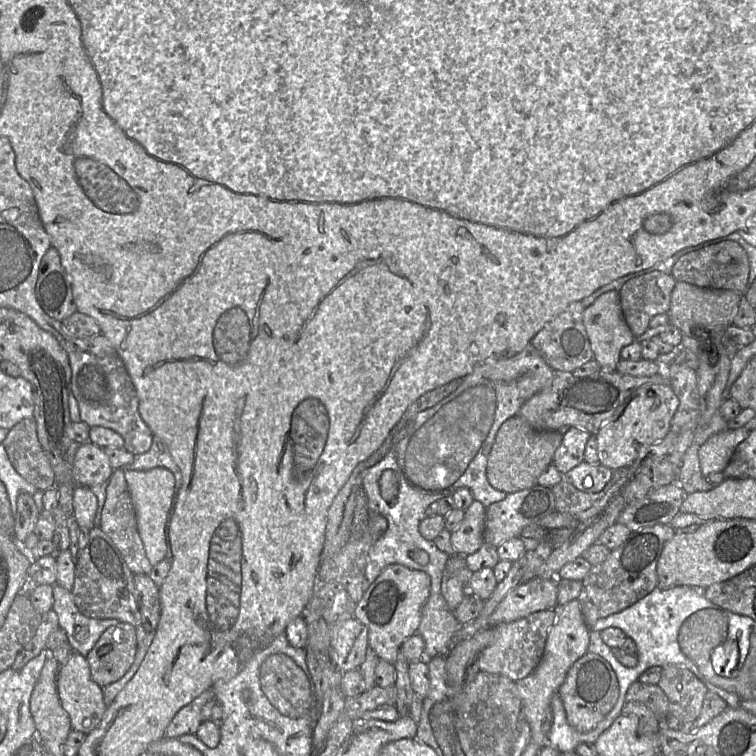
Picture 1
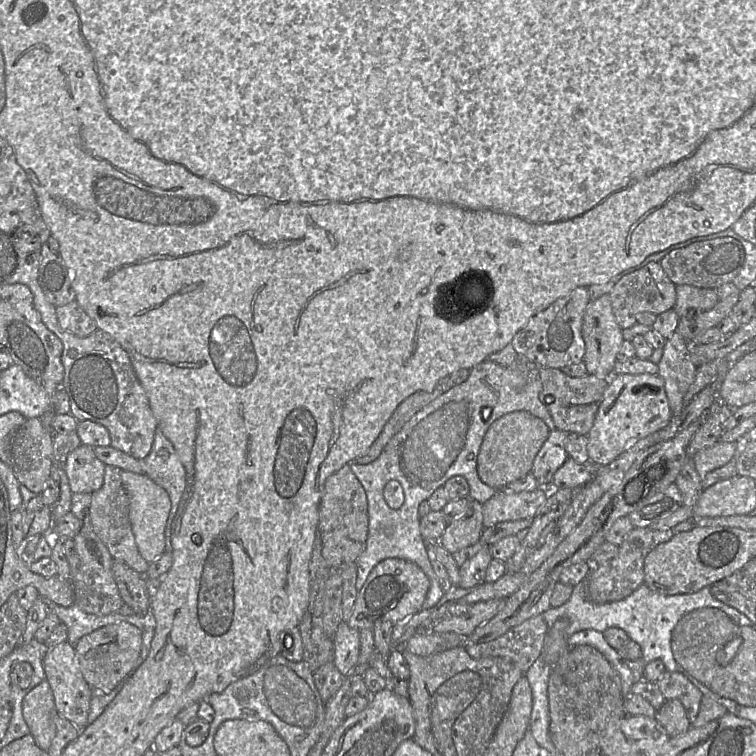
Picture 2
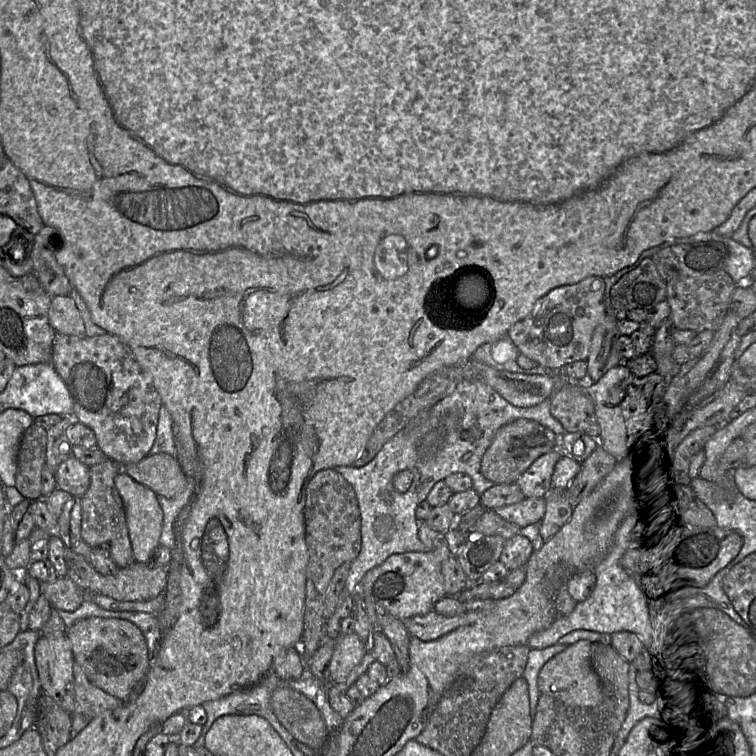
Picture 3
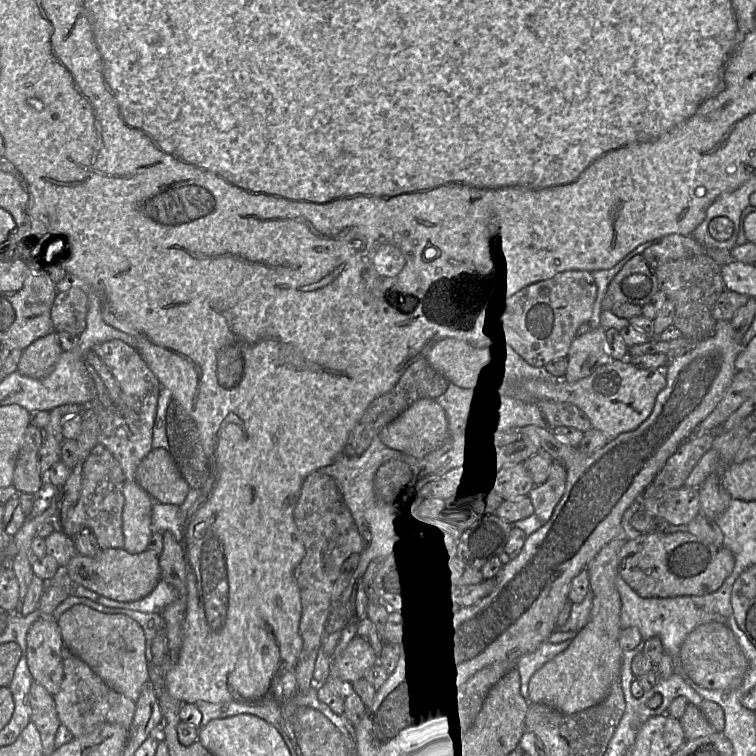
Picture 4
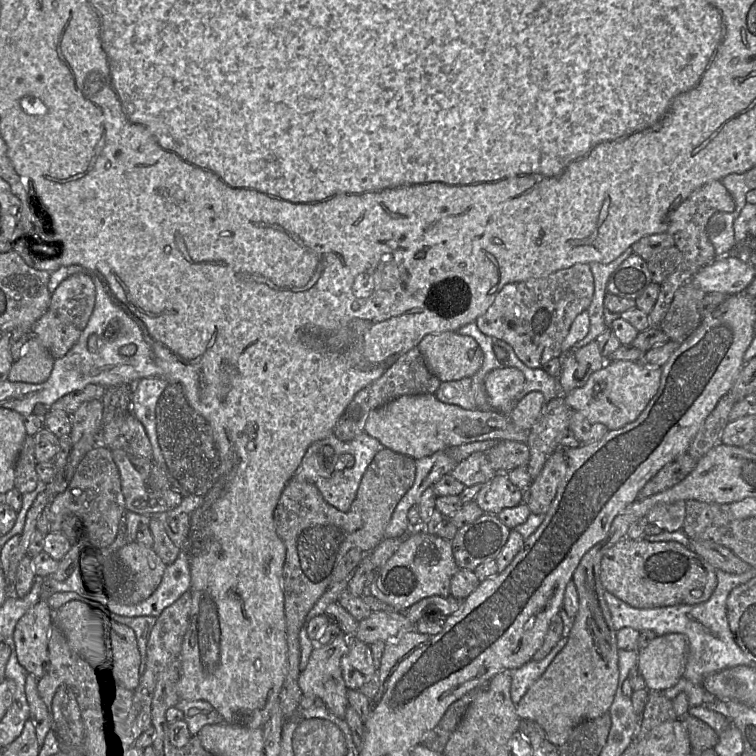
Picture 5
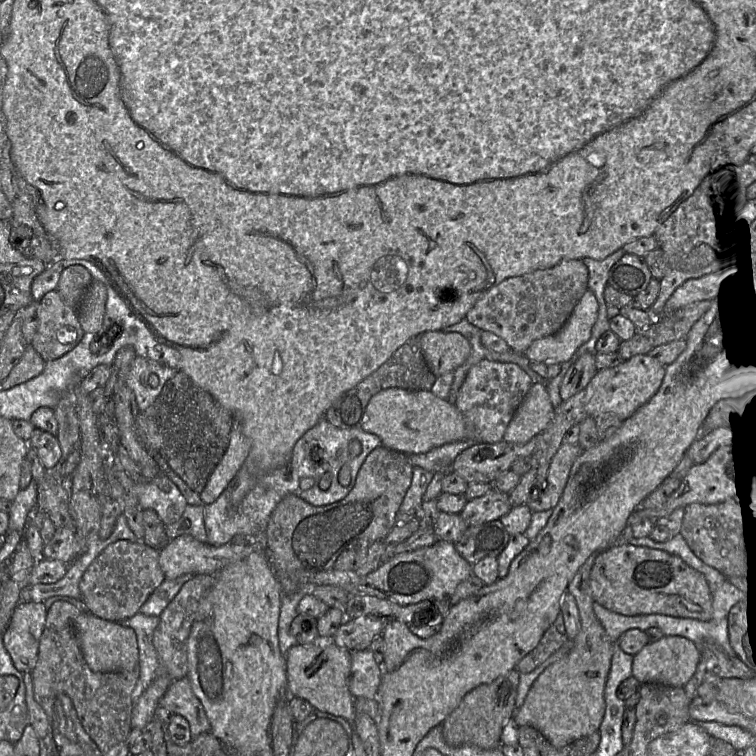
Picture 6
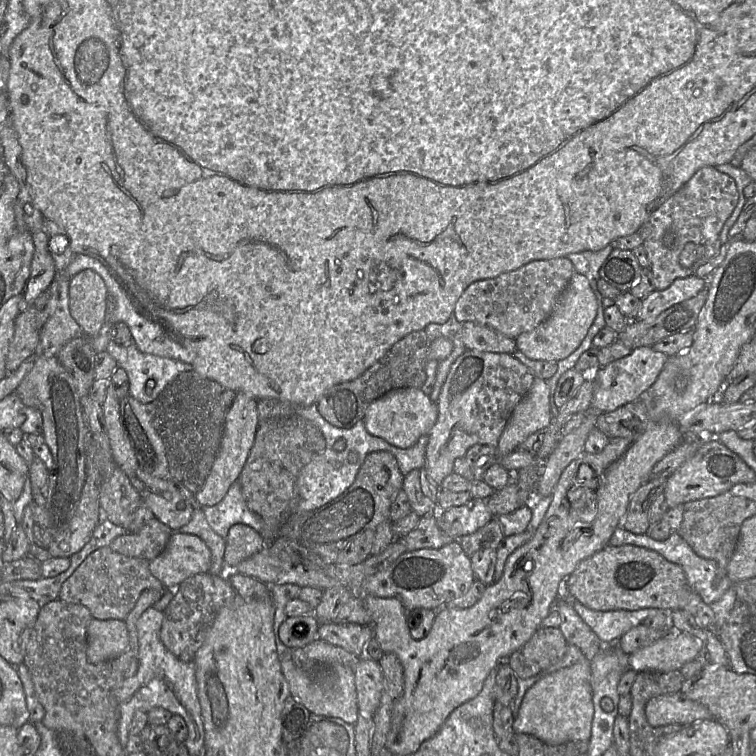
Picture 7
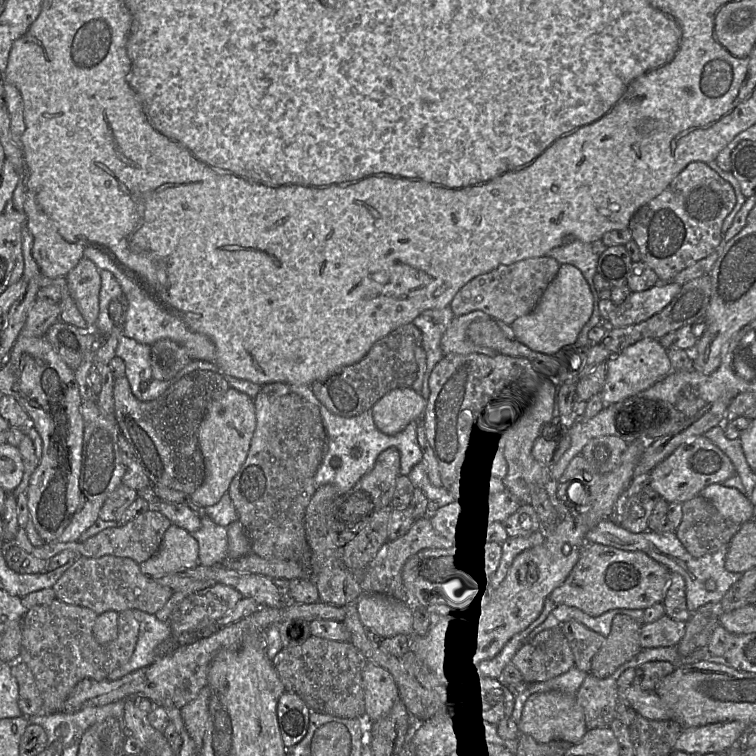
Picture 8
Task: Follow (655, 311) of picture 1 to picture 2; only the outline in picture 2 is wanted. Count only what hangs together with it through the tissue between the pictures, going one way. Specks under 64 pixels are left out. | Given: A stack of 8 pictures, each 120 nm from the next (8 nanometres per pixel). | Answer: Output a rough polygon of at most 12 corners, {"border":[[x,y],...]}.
{"border":[[659,262],[622,277],[609,293],[622,329],[639,313],[674,309],[676,285]]}

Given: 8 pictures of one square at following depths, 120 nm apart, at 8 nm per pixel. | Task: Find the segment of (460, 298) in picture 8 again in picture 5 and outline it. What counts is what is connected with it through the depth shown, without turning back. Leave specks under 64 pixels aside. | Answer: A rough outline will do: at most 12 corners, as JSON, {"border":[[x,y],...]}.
{"border":[[589,265],[506,284],[476,319],[530,368],[562,356]]}

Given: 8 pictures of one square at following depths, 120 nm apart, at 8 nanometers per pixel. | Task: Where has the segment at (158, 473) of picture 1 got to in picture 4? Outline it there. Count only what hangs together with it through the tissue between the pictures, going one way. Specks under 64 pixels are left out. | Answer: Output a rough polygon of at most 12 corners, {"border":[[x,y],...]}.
{"border":[[125,480],[123,548],[147,550],[154,501],[135,481]]}

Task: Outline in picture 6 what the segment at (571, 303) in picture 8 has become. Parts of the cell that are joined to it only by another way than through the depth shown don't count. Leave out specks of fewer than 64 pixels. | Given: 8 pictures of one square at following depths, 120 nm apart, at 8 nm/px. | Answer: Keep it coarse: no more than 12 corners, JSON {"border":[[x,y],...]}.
{"border":[[589,289],[564,326],[535,340],[530,362],[561,364],[591,335],[598,302]]}

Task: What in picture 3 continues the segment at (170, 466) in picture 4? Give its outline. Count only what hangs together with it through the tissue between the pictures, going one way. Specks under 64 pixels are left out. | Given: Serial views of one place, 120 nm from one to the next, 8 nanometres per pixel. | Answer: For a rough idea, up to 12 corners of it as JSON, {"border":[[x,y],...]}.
{"border":[[148,454],[120,467],[156,495],[173,498],[186,487],[178,461]]}

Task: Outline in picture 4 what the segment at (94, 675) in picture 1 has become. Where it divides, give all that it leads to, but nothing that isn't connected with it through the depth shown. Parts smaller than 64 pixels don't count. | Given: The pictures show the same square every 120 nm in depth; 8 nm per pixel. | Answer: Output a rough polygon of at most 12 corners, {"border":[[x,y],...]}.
{"border":[[76,604],[64,645],[136,702],[149,680],[145,635],[124,614]]}

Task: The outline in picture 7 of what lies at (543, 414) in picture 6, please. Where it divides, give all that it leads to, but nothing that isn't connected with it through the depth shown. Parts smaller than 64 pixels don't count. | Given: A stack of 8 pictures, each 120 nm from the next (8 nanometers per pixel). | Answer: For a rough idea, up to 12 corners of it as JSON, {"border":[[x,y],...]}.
{"border":[[535,377],[498,442],[502,455],[553,422],[547,382]]}

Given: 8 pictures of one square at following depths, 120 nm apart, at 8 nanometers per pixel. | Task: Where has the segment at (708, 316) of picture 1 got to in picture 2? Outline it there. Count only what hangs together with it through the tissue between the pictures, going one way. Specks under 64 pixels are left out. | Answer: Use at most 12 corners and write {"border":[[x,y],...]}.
{"border":[[676,286],[674,311],[681,318],[711,310],[713,288]]}

